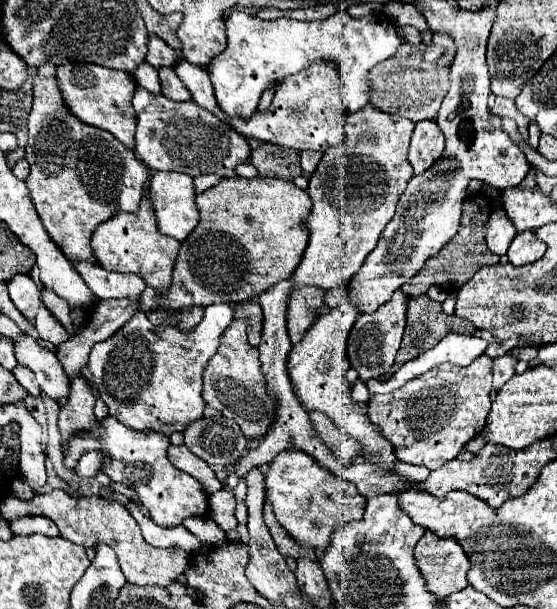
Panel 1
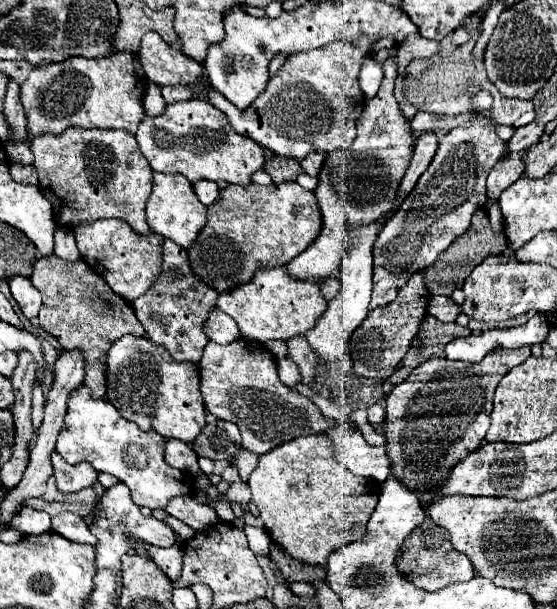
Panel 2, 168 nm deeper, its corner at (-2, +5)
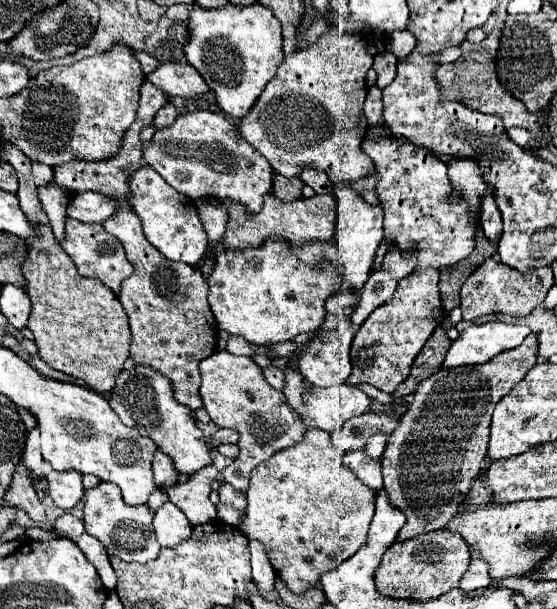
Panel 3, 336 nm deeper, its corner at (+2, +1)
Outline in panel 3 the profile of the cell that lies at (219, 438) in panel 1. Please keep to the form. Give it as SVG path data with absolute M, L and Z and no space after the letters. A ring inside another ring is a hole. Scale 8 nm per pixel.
M220 428L208 438L206 446L208 446L208 450L216 450L220 444L236 444L236 442L238 442L238 432L236 430Z

